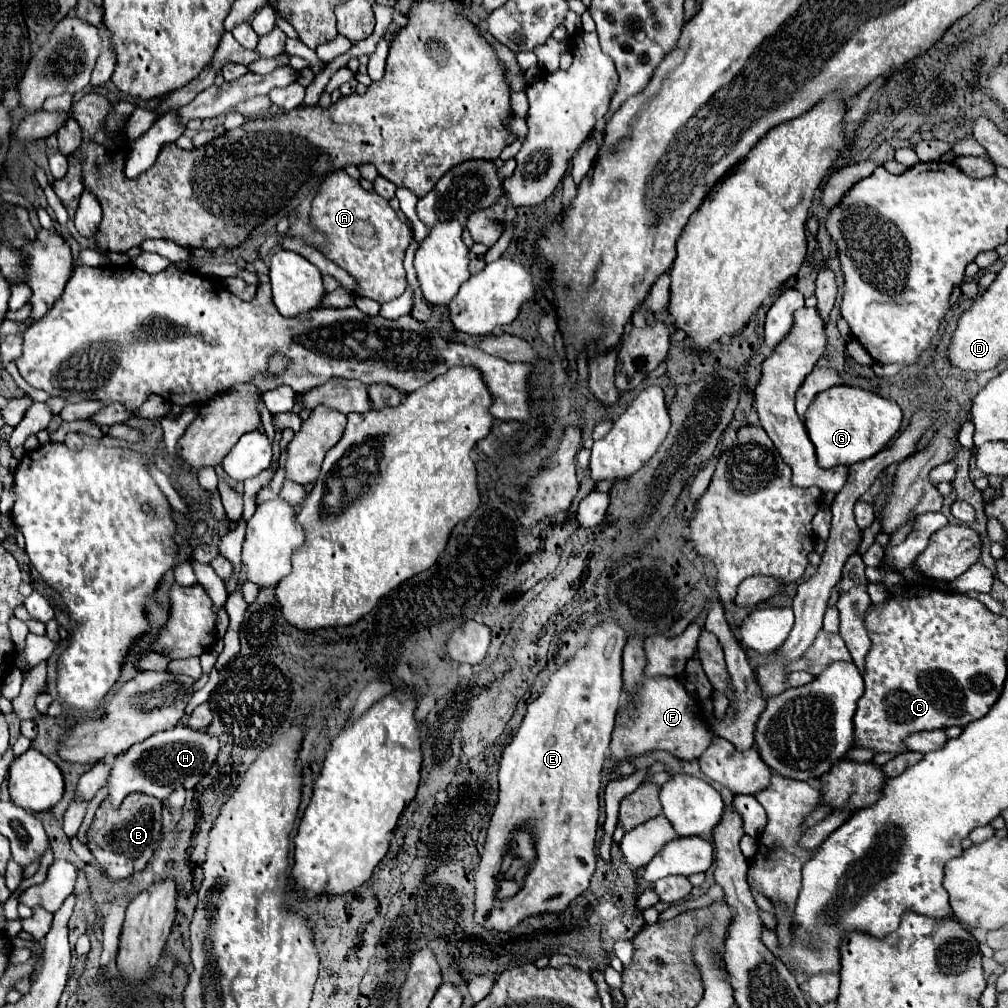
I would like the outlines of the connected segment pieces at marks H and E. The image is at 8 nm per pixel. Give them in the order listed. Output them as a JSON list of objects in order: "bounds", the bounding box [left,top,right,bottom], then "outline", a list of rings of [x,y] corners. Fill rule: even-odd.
[{"bounds":[106,724,220,806],"outline":[[[176,724],[174,728],[166,732],[156,732],[154,736],[130,746],[126,752],[116,756],[110,778],[106,782],[110,790],[108,796],[114,806],[120,806],[120,802],[132,792],[142,792],[166,800],[178,786],[194,788],[206,776],[218,752],[220,740],[216,736],[210,736],[202,730],[192,730],[184,724]]]},{"bounds":[474,622,626,932],"outline":[[[606,622],[590,632],[590,642],[578,650],[578,654],[566,662],[560,670],[550,676],[550,682],[540,698],[536,698],[522,720],[514,740],[506,746],[499,763],[499,793],[486,832],[484,852],[480,856],[478,870],[474,874],[474,910],[478,912],[500,912],[500,914],[474,914],[474,922],[486,930],[510,932],[524,918],[540,916],[544,912],[558,914],[568,908],[568,904],[580,896],[596,868],[594,838],[598,830],[598,794],[600,794],[600,772],[606,760],[610,734],[614,730],[614,716],[622,696],[622,648],[626,644],[626,634],[616,622]],[[518,828],[530,828],[536,860],[524,878],[522,890],[506,900],[496,896],[496,874],[500,872],[502,858],[512,840],[512,832]]]}]

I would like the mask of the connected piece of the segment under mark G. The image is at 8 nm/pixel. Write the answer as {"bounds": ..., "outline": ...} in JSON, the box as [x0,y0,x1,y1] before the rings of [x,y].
{"bounds":[804,386,902,468],"outline":[[[832,386],[820,392],[804,418],[808,436],[816,446],[818,464],[822,468],[850,466],[860,460],[868,460],[886,448],[886,444],[898,432],[900,422],[902,410],[896,402],[854,386]]]}

